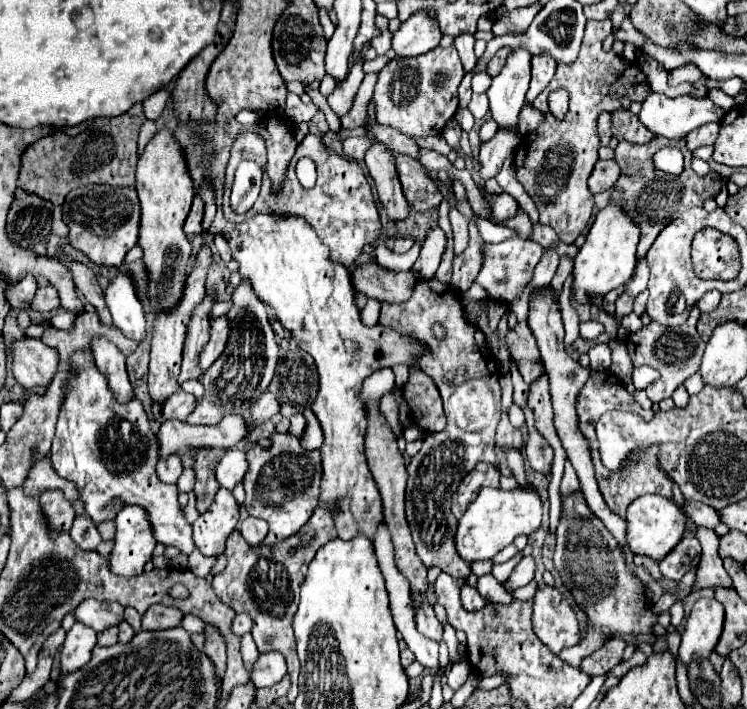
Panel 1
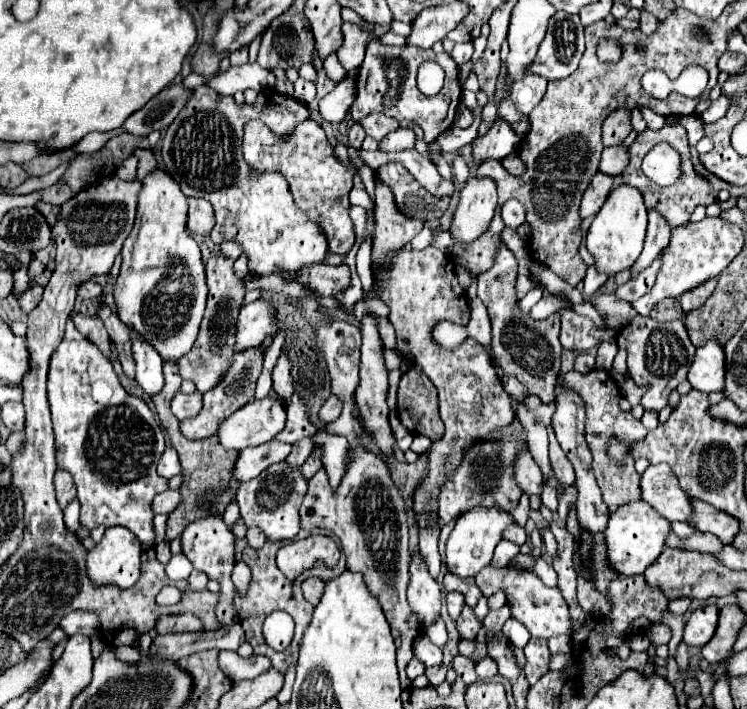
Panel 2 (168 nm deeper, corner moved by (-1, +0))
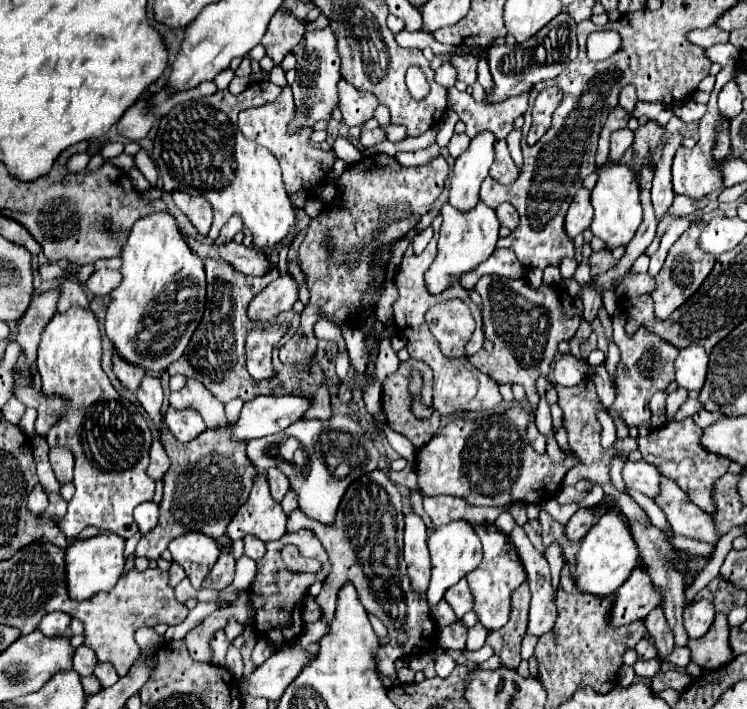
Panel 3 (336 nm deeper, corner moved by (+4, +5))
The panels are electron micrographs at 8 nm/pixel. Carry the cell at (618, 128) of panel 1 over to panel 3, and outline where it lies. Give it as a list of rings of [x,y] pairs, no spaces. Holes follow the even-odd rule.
[[[626,85],[622,91],[620,91],[620,105],[626,109],[626,111],[632,111],[638,103],[638,97],[636,97],[636,89],[632,85]]]

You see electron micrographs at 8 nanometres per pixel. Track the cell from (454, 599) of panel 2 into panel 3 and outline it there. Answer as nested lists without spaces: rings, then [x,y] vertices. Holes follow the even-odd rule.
[[[442,599],[438,605],[436,605],[434,617],[436,617],[436,621],[438,621],[438,625],[440,625],[440,627],[450,625],[450,623],[456,623],[456,615],[454,615],[452,607],[450,607],[450,605],[448,605],[444,599]]]

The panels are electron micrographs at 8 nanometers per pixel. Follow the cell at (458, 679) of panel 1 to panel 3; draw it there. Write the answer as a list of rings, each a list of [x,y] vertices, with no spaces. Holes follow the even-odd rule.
[[[442,654],[435,660],[435,670],[441,678],[448,677],[455,666],[455,661],[448,654]]]

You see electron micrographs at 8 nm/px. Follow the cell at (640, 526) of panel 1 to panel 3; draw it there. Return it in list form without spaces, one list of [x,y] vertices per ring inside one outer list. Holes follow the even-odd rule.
[[[610,511],[592,525],[588,535],[580,543],[580,549],[576,553],[576,569],[572,573],[576,589],[596,597],[608,597],[628,579],[628,573],[632,573],[632,569],[636,567],[636,561],[638,547],[630,535],[630,529],[622,523],[616,511]]]

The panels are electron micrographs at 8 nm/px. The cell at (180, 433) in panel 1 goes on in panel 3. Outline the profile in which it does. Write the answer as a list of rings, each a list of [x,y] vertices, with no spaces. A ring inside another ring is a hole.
[[[260,395],[244,405],[240,419],[230,425],[234,439],[256,439],[284,431],[288,425],[300,421],[310,409],[308,397]]]

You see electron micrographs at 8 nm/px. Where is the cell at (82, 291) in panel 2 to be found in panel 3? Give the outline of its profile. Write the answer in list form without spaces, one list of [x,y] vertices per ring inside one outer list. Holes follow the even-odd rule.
[[[98,269],[88,279],[86,287],[94,295],[110,295],[112,289],[116,289],[116,285],[120,285],[120,281],[122,281],[120,271],[116,271],[116,269]]]

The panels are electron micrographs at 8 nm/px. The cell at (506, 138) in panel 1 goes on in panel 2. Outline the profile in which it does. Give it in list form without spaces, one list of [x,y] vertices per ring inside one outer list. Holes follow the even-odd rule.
[[[473,176],[461,190],[459,206],[453,216],[451,234],[461,242],[473,242],[489,228],[497,206],[497,184],[491,178]]]

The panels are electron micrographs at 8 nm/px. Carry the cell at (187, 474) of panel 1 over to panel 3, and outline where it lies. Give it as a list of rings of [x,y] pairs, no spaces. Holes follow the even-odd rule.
[[[148,501],[134,509],[134,521],[138,523],[140,535],[146,535],[158,523],[158,505]]]

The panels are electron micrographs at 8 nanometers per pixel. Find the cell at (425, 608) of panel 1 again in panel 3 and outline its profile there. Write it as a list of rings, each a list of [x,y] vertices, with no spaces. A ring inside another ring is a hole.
[[[414,511],[404,513],[404,561],[408,565],[408,575],[418,591],[426,591],[428,587],[428,577],[430,577],[430,555],[426,547],[426,525],[422,517],[418,517]]]

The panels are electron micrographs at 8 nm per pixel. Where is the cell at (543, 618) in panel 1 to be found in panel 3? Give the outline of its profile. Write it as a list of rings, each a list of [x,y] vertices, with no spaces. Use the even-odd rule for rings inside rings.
[[[472,525],[476,529],[476,535],[482,541],[482,563],[466,575],[466,581],[470,585],[470,591],[474,595],[474,611],[478,615],[478,621],[488,629],[500,629],[510,615],[510,593],[524,583],[526,571],[518,559],[518,553],[510,539],[498,531],[494,525]]]

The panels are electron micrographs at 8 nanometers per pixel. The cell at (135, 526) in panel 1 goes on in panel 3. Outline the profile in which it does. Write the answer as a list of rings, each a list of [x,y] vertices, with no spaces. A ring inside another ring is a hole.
[[[100,533],[98,537],[76,541],[74,545],[66,547],[66,581],[68,581],[68,595],[74,601],[84,601],[100,591],[108,591],[116,585],[124,569],[124,539],[112,533]]]

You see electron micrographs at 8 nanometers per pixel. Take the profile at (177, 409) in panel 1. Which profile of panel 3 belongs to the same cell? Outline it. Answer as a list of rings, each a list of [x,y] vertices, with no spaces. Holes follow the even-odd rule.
[[[188,379],[184,389],[170,393],[170,407],[198,411],[204,417],[208,429],[218,429],[228,425],[224,415],[224,405],[196,379]]]

